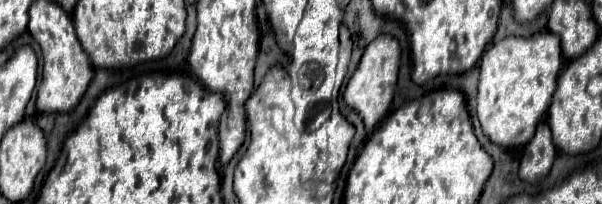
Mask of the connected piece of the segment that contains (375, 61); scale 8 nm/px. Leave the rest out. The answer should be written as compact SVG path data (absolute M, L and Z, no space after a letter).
M384 34L384 36L378 36L366 48L356 72L352 74L352 78L346 84L344 102L348 104L348 108L352 108L354 112L360 114L360 118L364 120L364 126L366 126L368 132L372 132L384 120L384 116L390 112L390 104L392 104L396 80L398 80L398 68L400 68L398 40L394 36Z

